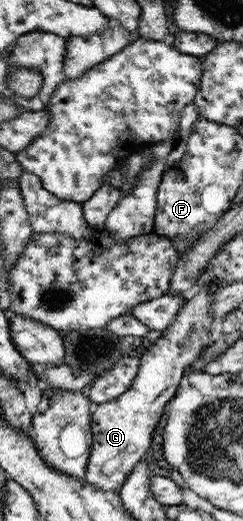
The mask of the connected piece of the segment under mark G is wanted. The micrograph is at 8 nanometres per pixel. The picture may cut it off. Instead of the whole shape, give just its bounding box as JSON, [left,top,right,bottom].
[83,284,221,492]

